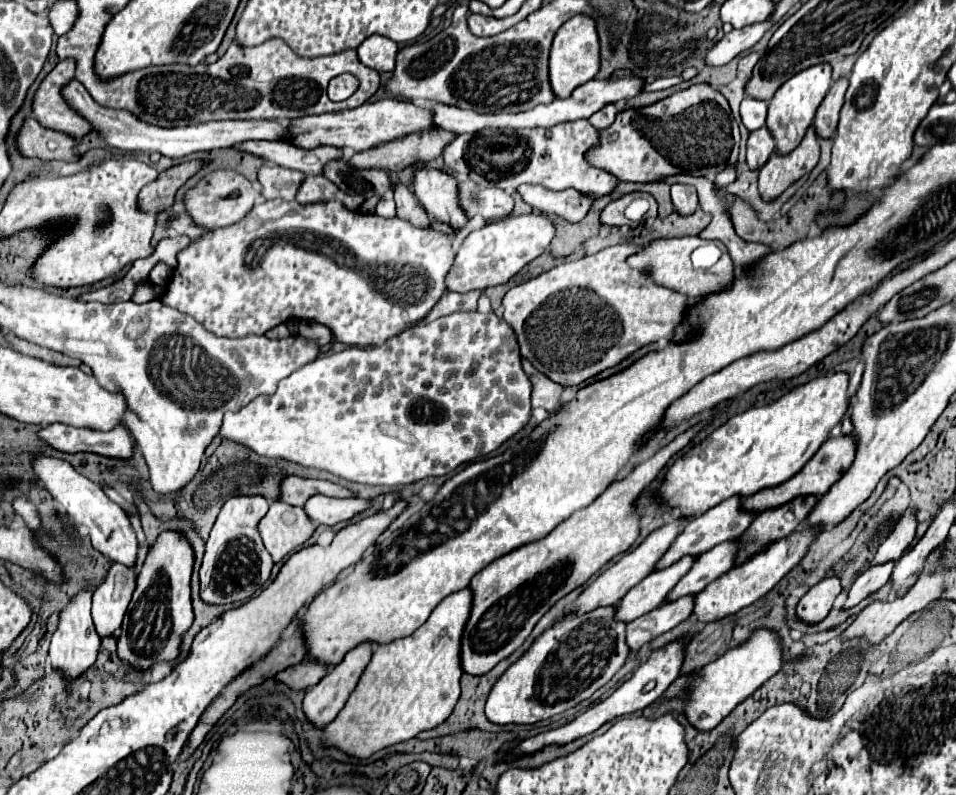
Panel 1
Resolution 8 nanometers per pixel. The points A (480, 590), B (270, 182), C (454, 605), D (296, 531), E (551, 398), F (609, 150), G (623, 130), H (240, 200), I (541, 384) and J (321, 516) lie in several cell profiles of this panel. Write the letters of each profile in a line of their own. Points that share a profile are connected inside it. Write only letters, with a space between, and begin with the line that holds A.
A
B
C
D
E I
F G
H
J

